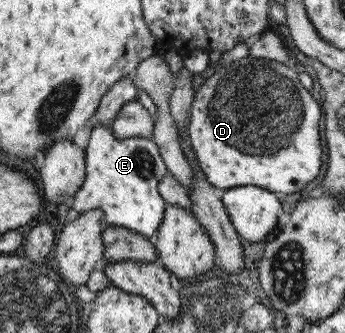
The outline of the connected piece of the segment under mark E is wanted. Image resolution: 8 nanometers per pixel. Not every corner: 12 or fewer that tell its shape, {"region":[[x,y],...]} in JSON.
{"region":[[90,129],[68,216],[152,241],[167,205],[156,143]]}

